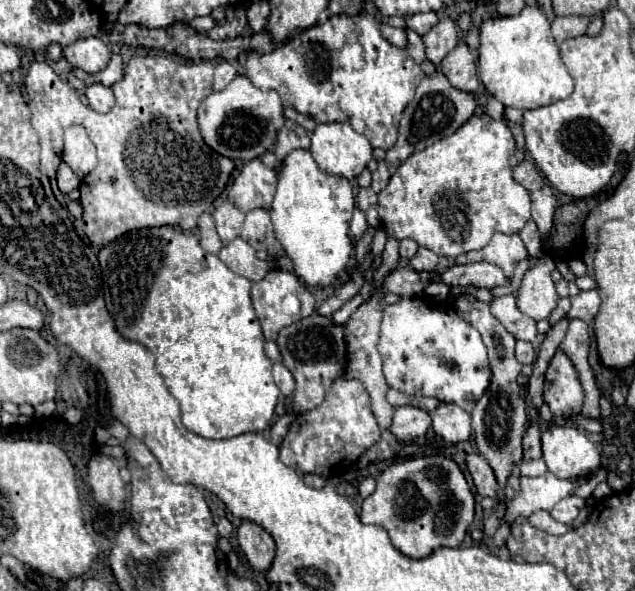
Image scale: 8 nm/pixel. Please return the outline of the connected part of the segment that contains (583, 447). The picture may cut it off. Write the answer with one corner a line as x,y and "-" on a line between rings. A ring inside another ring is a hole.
552,425
542,433
542,457
548,471
562,479
572,479
600,469
596,445
576,427

